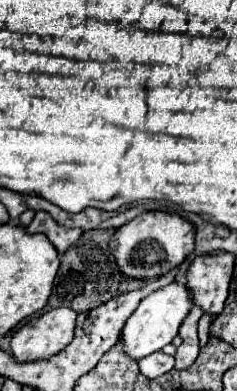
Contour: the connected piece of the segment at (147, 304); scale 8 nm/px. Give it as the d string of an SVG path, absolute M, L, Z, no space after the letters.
M171 283L155 293L151 293L149 297L145 297L139 307L133 311L133 315L125 321L121 339L123 339L123 353L127 357L131 357L133 361L139 361L155 351L161 351L165 345L169 345L173 341L173 337L179 331L181 321L185 319L185 315L189 313L189 309L193 307L191 301L191 293L187 293L185 285L179 283Z

